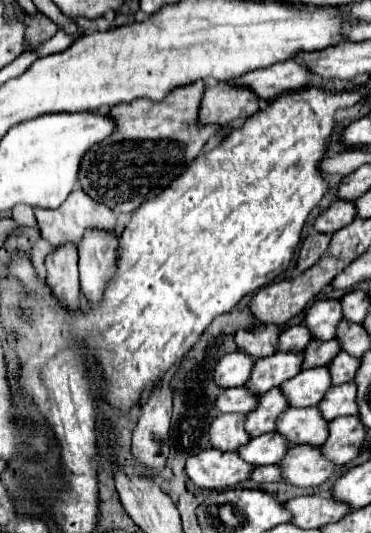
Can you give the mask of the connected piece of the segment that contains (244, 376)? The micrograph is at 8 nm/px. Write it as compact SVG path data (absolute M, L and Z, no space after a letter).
M235 351L225 357L215 367L215 381L221 387L241 387L245 381L249 381L249 373L253 371L255 357L249 357L247 353Z

